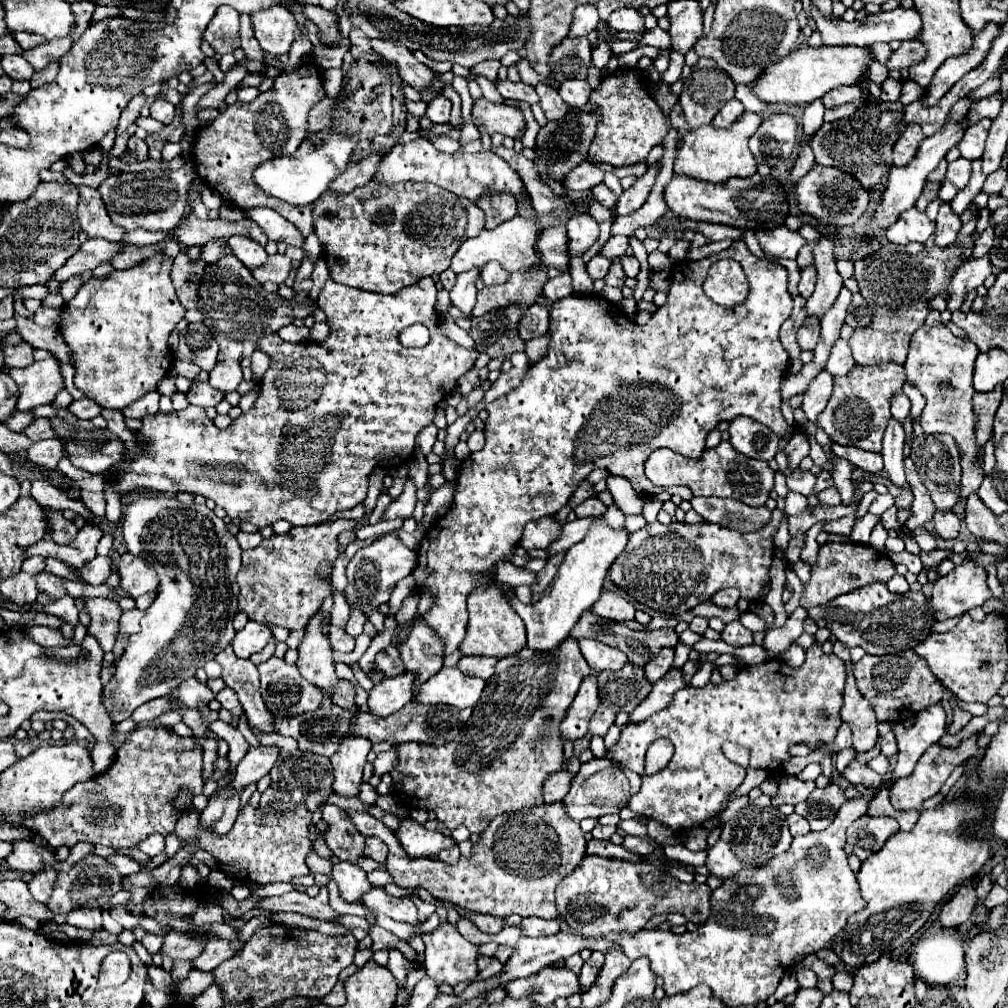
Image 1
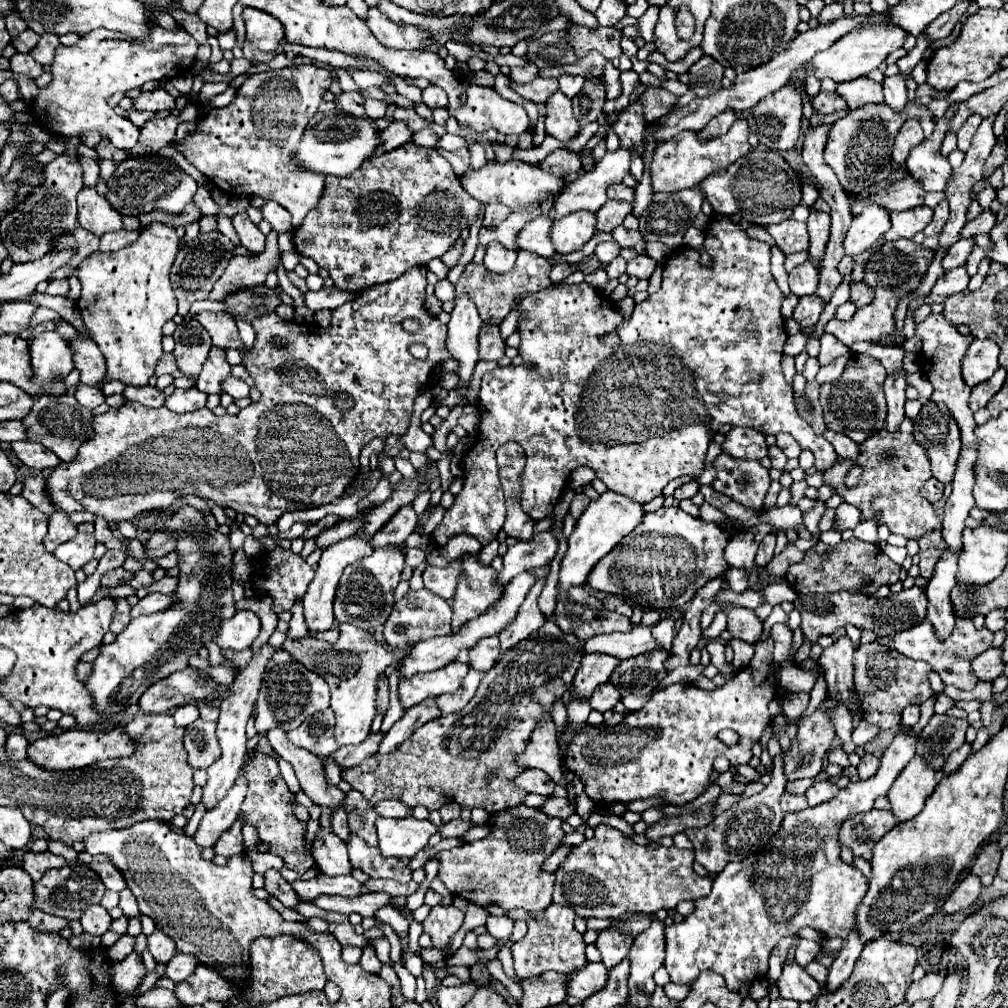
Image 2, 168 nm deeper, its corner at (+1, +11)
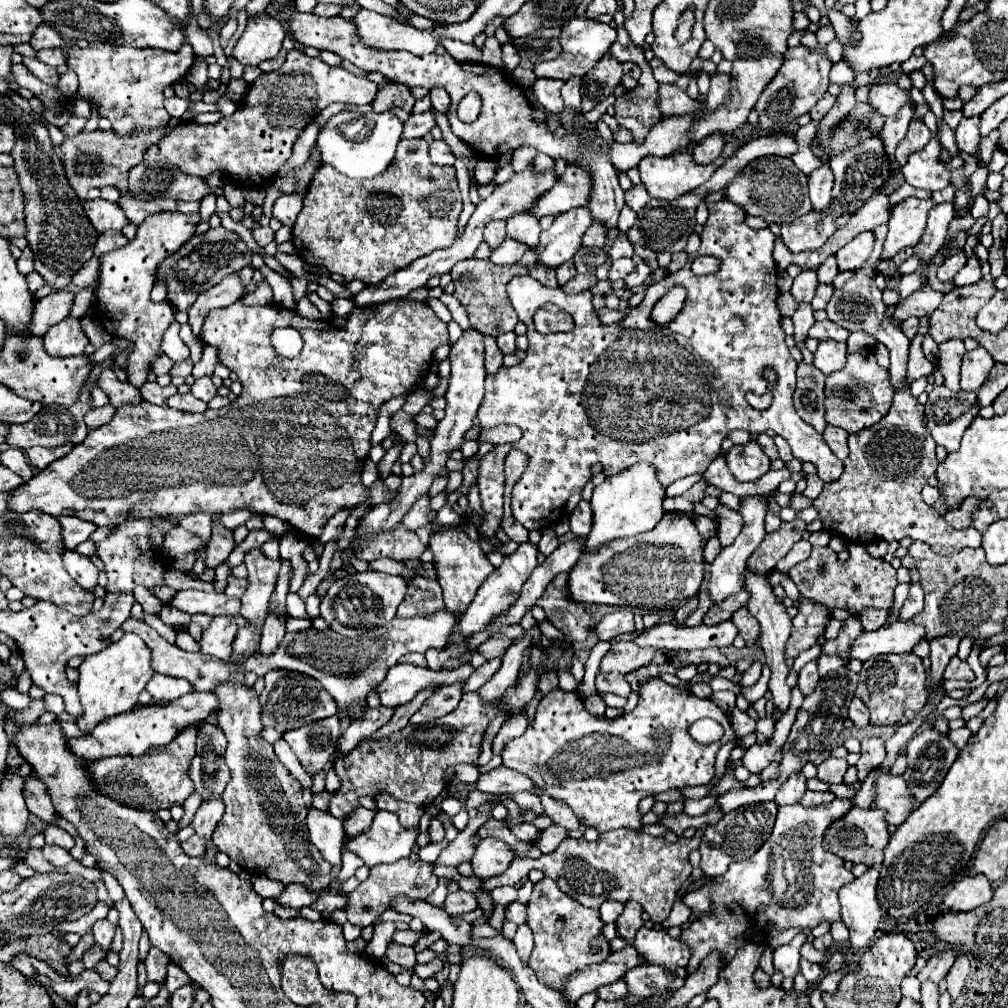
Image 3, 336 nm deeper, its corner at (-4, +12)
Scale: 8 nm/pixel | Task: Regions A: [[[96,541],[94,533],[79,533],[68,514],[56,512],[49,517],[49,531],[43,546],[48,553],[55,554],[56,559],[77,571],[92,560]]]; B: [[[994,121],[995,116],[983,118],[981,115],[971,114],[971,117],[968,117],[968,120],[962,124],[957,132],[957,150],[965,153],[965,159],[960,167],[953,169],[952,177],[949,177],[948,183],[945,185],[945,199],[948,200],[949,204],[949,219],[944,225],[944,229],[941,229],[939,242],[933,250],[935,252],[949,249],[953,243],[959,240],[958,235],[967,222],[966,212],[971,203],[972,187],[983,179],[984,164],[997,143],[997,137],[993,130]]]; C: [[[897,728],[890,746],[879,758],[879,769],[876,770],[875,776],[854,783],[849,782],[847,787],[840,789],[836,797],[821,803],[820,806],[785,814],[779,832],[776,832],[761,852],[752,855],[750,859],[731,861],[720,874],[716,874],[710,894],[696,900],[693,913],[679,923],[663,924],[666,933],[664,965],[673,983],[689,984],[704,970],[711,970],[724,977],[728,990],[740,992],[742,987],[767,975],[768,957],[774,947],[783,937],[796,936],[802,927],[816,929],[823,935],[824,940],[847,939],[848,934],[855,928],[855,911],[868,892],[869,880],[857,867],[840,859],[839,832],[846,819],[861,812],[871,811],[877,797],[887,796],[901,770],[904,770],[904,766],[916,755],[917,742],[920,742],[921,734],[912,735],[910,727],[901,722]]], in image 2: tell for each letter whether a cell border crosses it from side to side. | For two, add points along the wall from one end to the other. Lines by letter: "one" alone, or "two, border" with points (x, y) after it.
A: two, border (78, 533), (62, 542), (54, 550), (55, 553)
B: two, border (983, 118), (977, 126), (965, 154)
C: one

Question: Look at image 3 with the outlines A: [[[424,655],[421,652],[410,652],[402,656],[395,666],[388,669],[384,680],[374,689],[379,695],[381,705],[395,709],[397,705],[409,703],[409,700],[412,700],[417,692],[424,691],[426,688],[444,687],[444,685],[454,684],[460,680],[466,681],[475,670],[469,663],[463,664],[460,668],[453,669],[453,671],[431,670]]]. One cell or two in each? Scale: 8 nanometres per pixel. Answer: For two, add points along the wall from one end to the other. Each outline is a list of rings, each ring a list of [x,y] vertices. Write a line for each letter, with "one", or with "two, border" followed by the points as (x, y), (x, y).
A: two, border (398, 663), (405, 662), (427, 667)

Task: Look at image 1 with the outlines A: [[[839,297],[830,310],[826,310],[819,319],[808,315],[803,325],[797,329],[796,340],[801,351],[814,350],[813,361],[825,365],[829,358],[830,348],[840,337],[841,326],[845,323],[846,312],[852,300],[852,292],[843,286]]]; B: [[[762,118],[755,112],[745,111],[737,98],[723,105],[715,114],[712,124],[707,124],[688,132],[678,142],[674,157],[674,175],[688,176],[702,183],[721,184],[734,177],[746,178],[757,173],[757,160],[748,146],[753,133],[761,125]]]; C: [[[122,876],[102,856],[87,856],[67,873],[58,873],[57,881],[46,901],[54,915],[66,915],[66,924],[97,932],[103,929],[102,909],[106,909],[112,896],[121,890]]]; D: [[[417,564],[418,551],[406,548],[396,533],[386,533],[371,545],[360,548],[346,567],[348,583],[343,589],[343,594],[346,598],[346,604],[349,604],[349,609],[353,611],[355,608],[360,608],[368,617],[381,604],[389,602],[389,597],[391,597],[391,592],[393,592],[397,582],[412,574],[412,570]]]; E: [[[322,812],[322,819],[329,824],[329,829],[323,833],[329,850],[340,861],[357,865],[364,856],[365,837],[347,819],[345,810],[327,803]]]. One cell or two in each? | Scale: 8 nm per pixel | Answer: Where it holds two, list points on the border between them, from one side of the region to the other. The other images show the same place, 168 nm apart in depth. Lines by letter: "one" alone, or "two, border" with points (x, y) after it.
A: two, border (820, 319), (819, 336), (814, 349)
B: two, border (745, 112), (726, 129), (716, 127), (712, 123)
C: two, border (101, 909), (98, 907), (77, 908), (66, 915)
D: one
E: one

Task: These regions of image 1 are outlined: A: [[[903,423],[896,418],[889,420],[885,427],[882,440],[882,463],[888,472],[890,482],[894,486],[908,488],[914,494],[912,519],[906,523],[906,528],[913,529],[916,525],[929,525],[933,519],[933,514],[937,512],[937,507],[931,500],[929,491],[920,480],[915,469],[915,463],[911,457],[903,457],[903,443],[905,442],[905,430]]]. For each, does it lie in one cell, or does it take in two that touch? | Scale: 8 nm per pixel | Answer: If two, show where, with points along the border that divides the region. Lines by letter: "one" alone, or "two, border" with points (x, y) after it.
A: two, border (904, 458), (903, 470), (906, 482), (910, 488)

